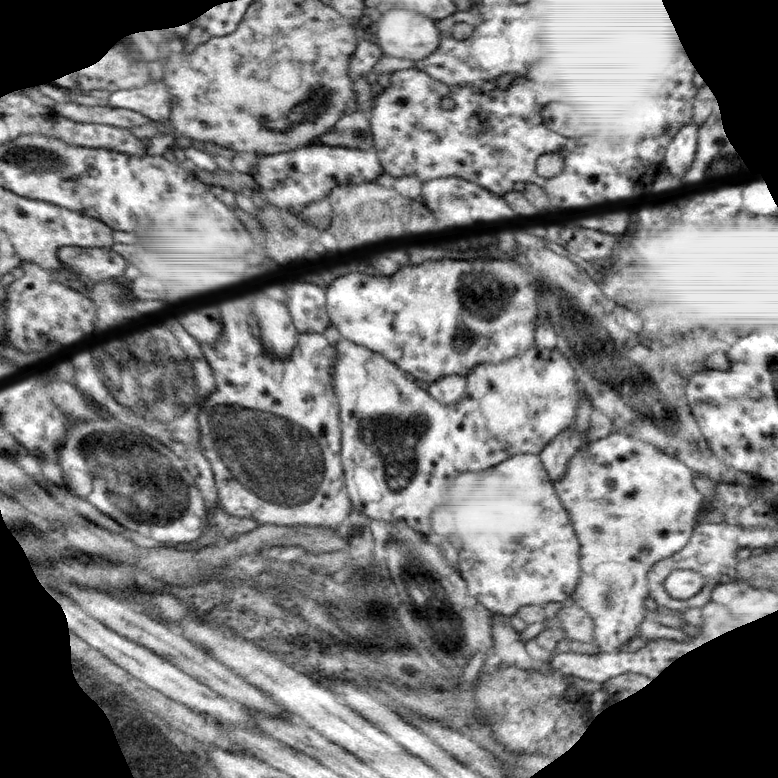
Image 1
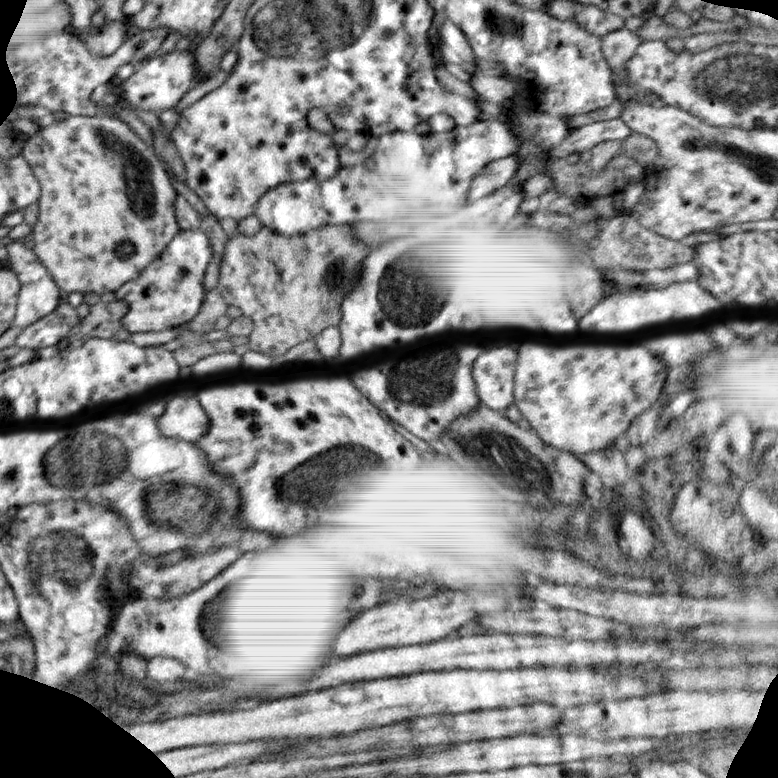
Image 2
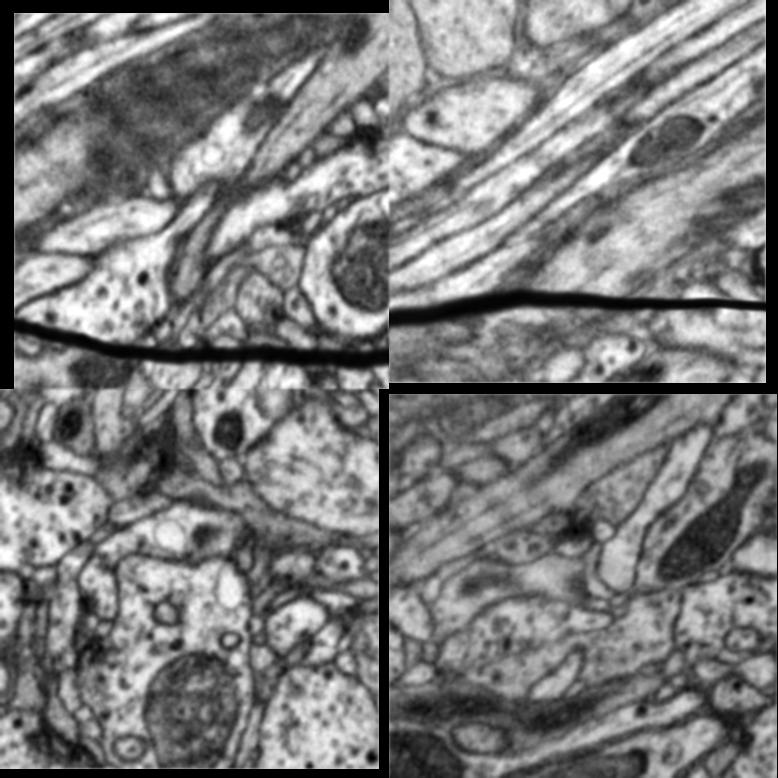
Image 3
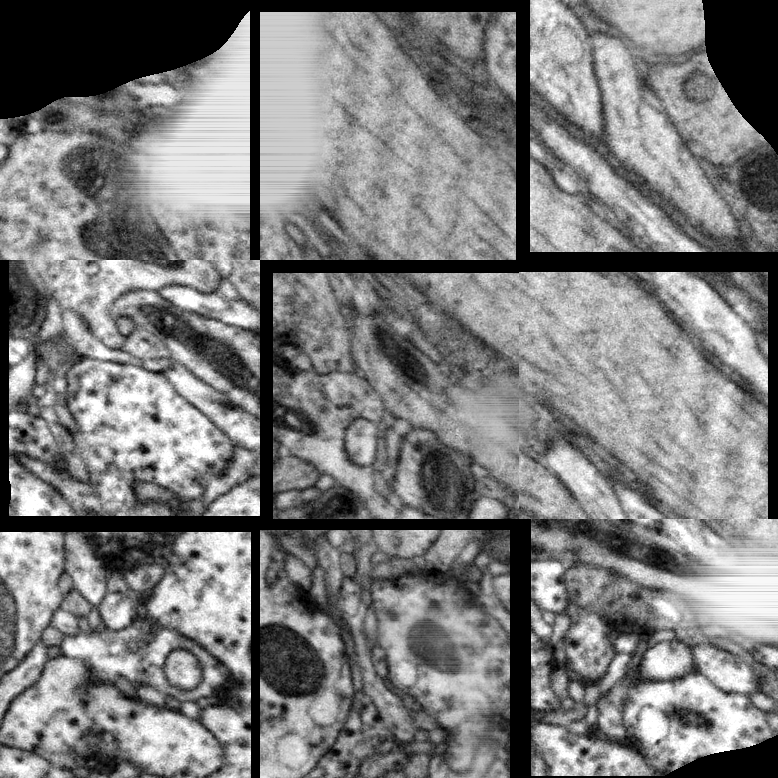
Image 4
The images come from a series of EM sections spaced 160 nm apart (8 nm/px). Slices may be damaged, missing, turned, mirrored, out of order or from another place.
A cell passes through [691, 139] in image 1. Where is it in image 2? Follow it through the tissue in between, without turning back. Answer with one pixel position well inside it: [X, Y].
[455, 47]

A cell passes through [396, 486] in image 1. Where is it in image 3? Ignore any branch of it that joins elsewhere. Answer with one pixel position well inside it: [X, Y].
[749, 406]

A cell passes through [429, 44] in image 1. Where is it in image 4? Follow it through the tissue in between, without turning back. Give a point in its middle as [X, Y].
[50, 718]

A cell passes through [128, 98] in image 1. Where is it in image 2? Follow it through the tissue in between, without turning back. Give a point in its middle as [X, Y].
[39, 295]

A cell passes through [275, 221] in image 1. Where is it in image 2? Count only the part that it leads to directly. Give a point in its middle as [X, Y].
[214, 306]

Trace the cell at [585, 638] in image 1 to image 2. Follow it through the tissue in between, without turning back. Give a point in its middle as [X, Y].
[701, 415]

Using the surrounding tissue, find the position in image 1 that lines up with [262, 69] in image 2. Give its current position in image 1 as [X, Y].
[516, 98]

